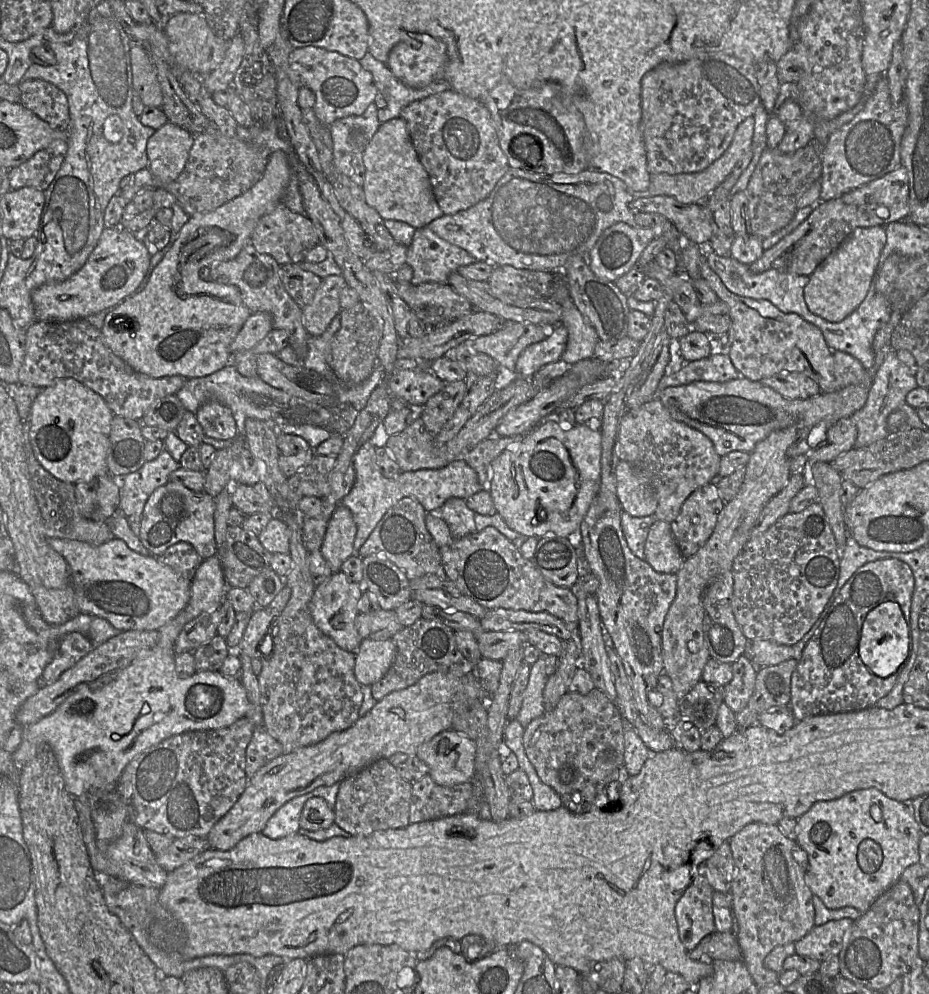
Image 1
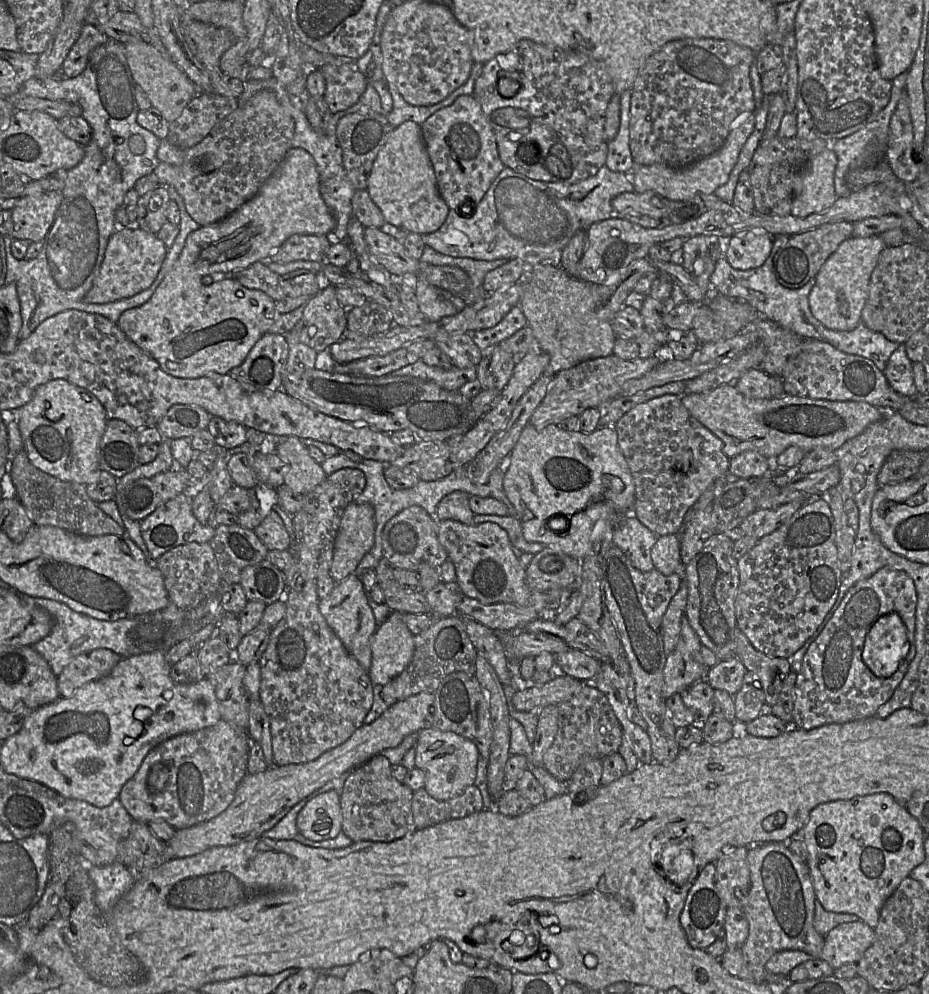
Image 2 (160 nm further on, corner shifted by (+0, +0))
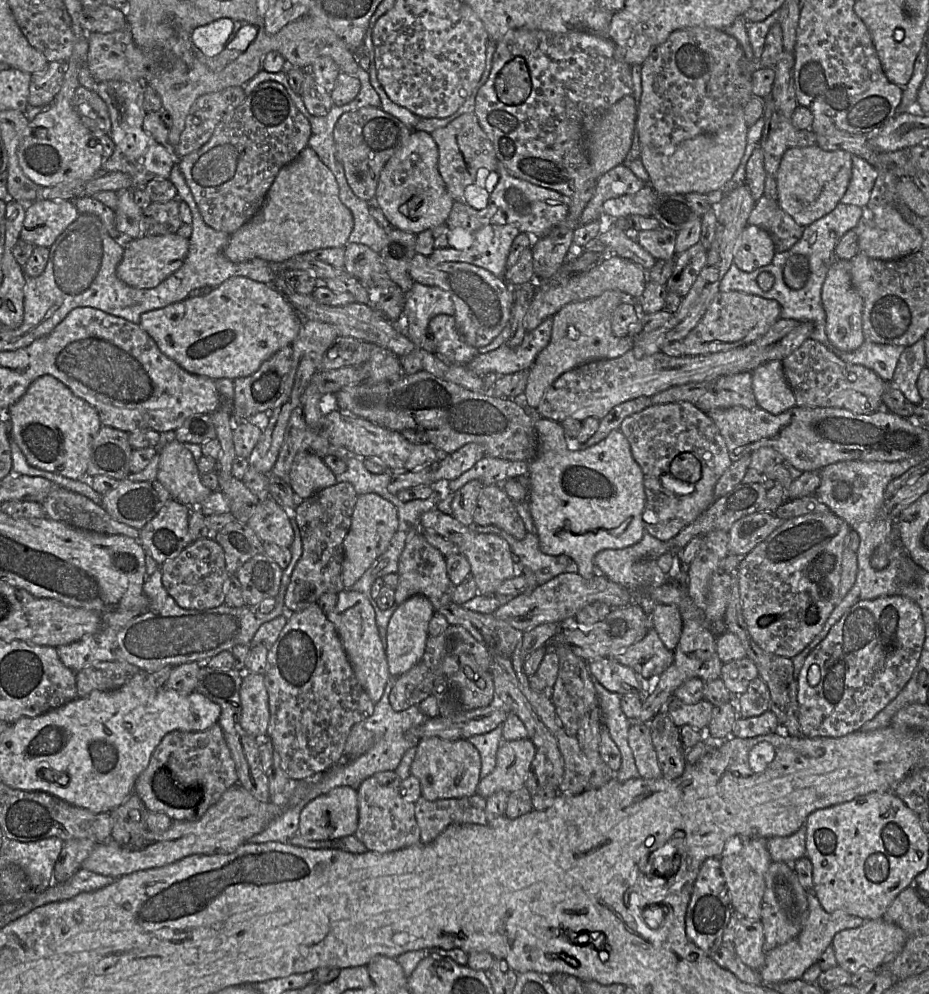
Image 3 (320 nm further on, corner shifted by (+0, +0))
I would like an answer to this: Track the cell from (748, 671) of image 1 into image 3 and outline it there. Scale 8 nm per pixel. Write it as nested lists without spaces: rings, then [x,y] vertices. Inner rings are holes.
[[[760,677],[749,683],[745,693],[734,697],[734,703],[741,718],[759,716],[770,707],[770,692],[767,684]]]

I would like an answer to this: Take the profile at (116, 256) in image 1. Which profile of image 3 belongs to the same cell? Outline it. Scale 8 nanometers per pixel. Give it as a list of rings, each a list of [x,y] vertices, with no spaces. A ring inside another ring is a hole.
[[[178,233],[157,236],[141,236],[125,243],[124,254],[117,266],[118,278],[129,286],[151,289],[181,267],[189,249],[189,238]]]

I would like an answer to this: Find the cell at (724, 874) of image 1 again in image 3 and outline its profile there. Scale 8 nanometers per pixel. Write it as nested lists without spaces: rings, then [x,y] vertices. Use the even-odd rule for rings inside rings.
[[[733,837],[727,841],[719,857],[727,895],[734,913],[755,920],[760,919],[761,901],[765,889],[764,874],[772,861],[766,843],[766,838]]]

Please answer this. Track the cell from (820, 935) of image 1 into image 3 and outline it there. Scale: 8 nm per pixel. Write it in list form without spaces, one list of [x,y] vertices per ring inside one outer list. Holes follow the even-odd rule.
[[[883,918],[865,920],[856,928],[838,932],[832,941],[837,964],[853,974],[860,970],[878,970],[883,964],[893,960],[903,949],[907,940],[905,931]]]

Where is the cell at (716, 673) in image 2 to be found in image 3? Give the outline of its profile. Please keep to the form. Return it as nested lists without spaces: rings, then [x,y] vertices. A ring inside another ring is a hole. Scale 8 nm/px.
[[[747,657],[723,664],[720,674],[720,679],[733,697],[745,693],[749,683],[757,677],[758,669]]]

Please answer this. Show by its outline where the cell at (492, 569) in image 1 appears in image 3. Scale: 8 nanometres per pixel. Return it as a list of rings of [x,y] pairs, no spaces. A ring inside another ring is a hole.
[[[437,508],[424,512],[419,518],[419,525],[422,530],[434,532],[458,546],[459,552],[470,563],[470,575],[475,579],[478,594],[494,595],[497,587],[504,580],[516,575],[517,564],[513,561],[511,548],[499,535],[479,533],[473,527],[460,523],[453,515],[444,514]]]

